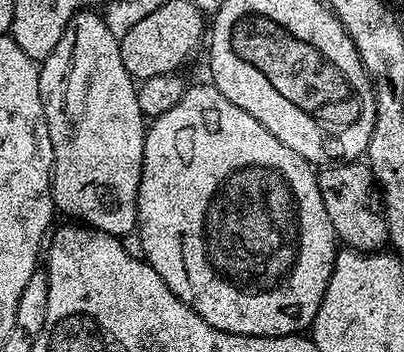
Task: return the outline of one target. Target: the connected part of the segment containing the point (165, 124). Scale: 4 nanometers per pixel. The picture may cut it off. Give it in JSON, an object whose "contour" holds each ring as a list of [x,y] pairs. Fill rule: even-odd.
{"contour":[[[213,83],[198,84],[187,87],[184,98],[167,110],[165,114],[153,117],[146,129],[144,142],[144,158],[142,173],[138,187],[138,227],[136,232],[143,242],[143,254],[146,263],[152,265],[156,274],[164,278],[168,290],[180,298],[208,326],[216,326],[216,330],[224,330],[228,334],[241,336],[292,336],[302,334],[313,325],[316,314],[320,310],[320,302],[324,298],[324,290],[332,278],[334,258],[336,255],[336,237],[332,230],[332,222],[328,222],[328,210],[324,210],[324,198],[320,198],[318,172],[310,161],[305,160],[296,150],[284,146],[276,134],[272,134],[263,124],[256,122],[252,114],[240,110]]]}

